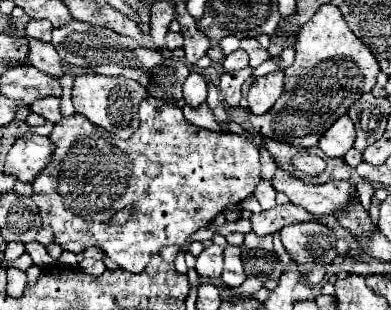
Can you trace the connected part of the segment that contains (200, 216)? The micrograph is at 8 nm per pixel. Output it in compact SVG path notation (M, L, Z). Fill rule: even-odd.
M173 108L167 116L163 116L163 112L159 112L159 116L147 114L147 118L141 114L139 130L127 140L113 138L109 132L103 132L103 128L87 122L81 114L75 114L63 118L49 134L49 140L55 144L55 152L51 162L33 180L31 198L43 220L35 240L41 244L57 242L75 254L97 246L127 272L143 272L149 258L159 254L163 246L183 246L191 234L209 226L225 208L251 196L261 182L259 148L255 144L239 134L211 132L193 126L185 120L181 108ZM125 208L133 208L131 222L111 224L113 214Z

